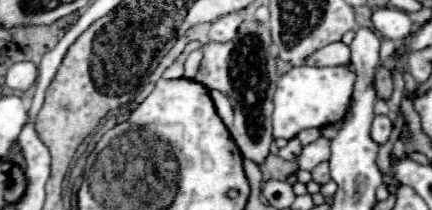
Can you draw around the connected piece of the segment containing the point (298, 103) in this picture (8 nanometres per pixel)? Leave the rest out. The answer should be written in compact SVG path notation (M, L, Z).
M297 66L281 76L275 92L275 112L273 112L273 136L293 138L305 128L321 128L325 124L339 122L347 110L353 92L353 72L347 66L337 68L317 68L317 66Z

